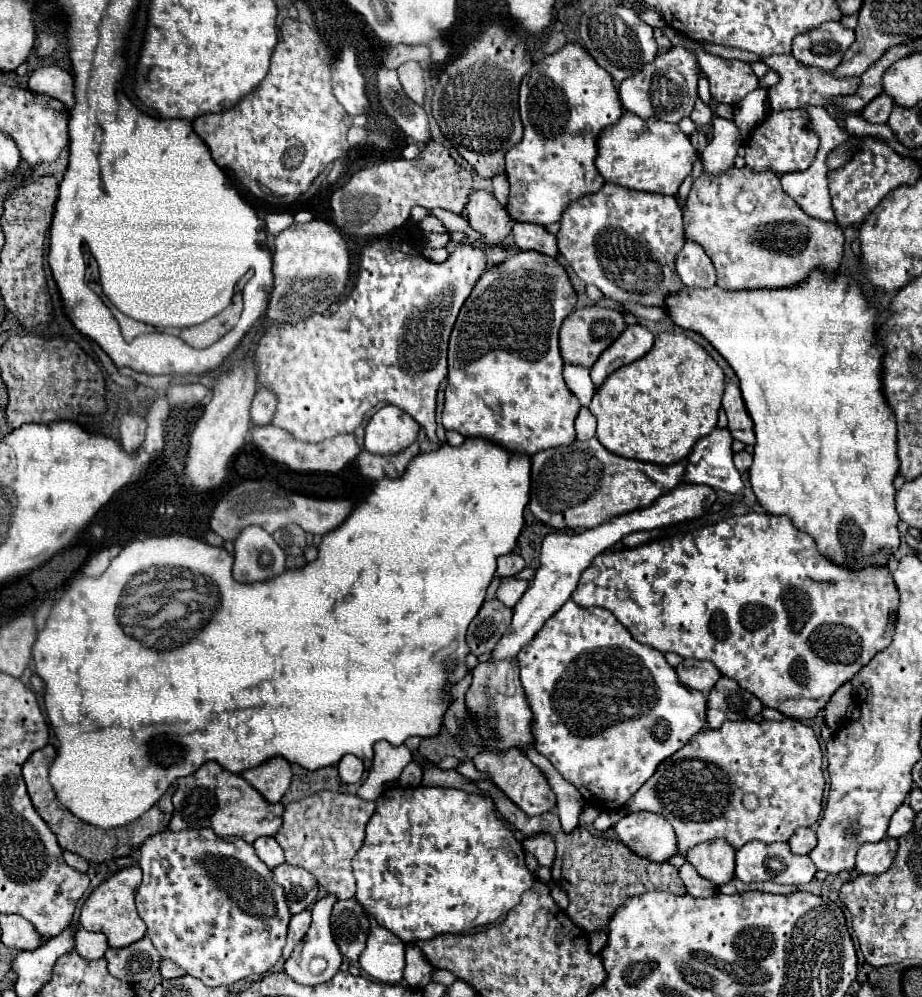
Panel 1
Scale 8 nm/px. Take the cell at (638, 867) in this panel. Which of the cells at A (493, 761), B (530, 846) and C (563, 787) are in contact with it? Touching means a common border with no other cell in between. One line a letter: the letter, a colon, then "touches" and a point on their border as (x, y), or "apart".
A: touches (515, 804)
B: touches (553, 843)
C: touches (561, 826)

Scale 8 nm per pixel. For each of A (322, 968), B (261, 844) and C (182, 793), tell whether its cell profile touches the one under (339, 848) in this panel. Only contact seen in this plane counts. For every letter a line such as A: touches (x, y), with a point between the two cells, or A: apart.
A: touches (333, 895)
B: touches (281, 847)
C: touches (282, 821)

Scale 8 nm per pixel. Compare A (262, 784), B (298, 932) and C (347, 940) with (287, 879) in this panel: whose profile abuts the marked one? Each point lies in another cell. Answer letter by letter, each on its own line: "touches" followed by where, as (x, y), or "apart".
A: apart
B: touches (300, 911)
C: apart

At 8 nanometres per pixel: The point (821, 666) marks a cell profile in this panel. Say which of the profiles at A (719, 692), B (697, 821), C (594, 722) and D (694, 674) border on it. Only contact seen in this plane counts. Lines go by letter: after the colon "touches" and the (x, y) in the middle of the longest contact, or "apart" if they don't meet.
A: touches (744, 688)
B: touches (792, 718)
C: touches (620, 622)
D: touches (706, 660)

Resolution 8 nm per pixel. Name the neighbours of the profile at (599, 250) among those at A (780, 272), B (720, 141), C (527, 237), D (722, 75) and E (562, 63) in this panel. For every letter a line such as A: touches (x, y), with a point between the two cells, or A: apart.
A: touches (682, 221)
B: apart
C: touches (557, 245)
D: apart
E: touches (578, 199)

